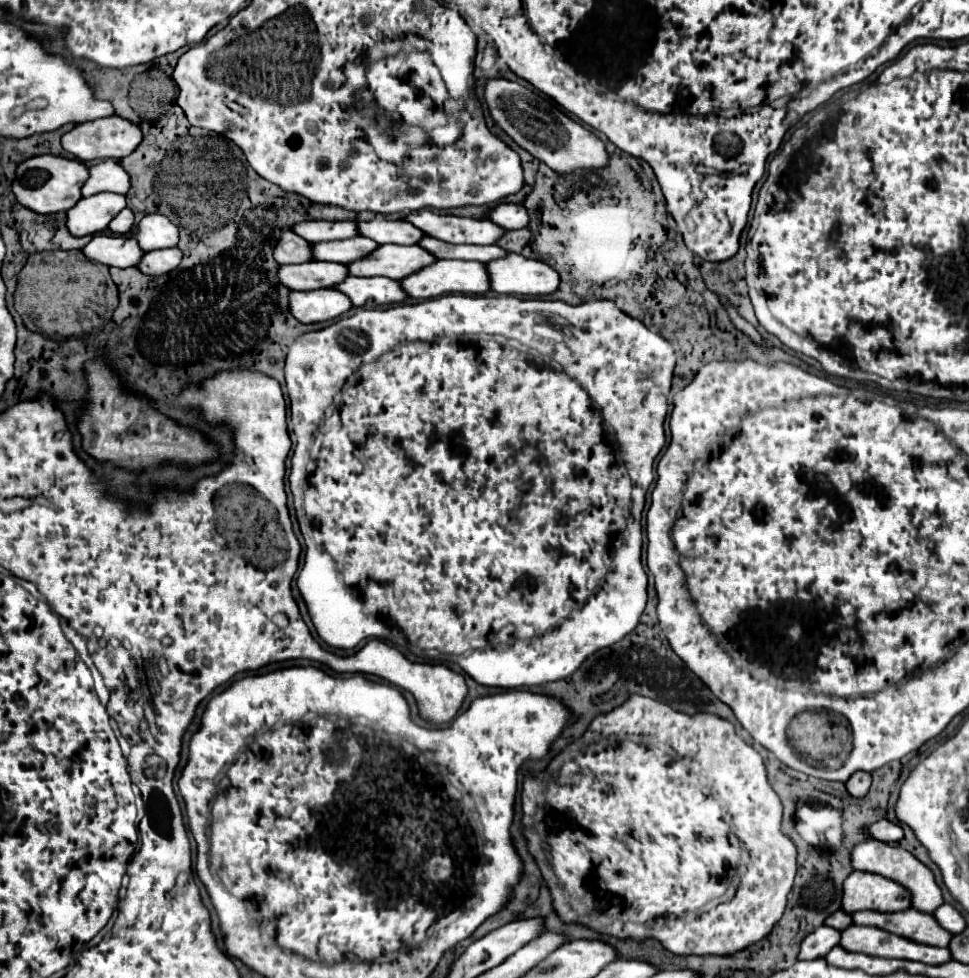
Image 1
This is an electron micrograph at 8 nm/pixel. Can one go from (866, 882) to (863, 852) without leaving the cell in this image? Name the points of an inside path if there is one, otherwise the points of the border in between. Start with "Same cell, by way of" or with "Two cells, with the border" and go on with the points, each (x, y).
Two cells, with the border (854, 871), (873, 873), (874, 875), (886, 877), (887, 880), (895, 881), (895, 884), (900, 884), (910, 896), (911, 908)

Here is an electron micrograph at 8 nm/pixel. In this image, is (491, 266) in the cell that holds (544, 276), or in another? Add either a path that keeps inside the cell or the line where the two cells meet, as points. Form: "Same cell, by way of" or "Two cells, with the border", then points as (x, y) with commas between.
Same cell, by way of (543, 277)

